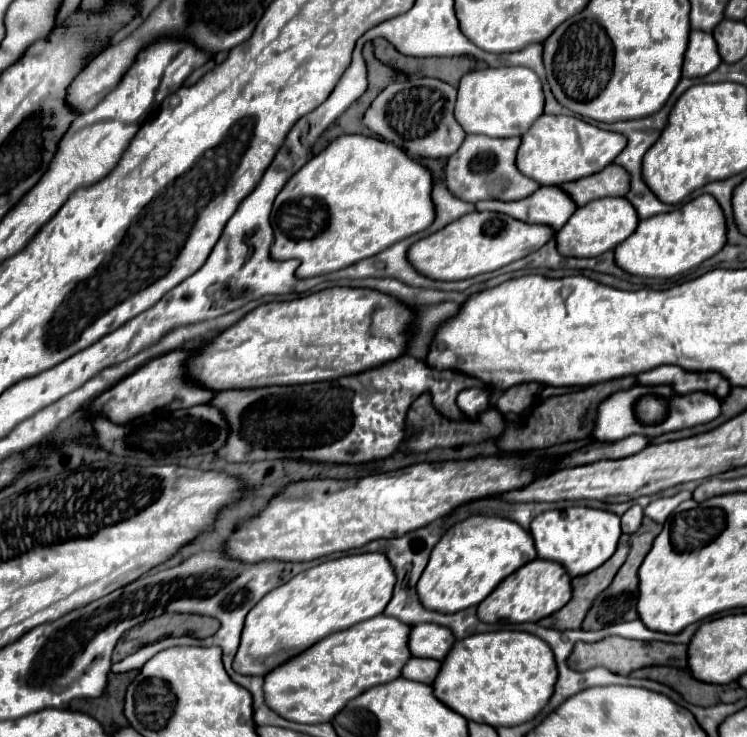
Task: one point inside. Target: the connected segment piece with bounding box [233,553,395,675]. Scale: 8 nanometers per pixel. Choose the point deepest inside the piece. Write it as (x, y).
(333, 596)

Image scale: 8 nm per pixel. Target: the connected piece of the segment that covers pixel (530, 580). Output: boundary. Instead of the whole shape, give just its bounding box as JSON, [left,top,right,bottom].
[477,559,571,623]

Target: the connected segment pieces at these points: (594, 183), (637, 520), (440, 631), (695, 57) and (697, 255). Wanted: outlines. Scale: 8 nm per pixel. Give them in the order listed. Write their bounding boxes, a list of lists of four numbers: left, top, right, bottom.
[[557,165,629,207],[621,505,643,533],[409,623,455,661],[683,31,721,77],[615,195,725,277]]

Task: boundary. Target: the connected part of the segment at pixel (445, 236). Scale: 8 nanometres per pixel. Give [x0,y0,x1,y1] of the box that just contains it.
[407,211,553,281]

